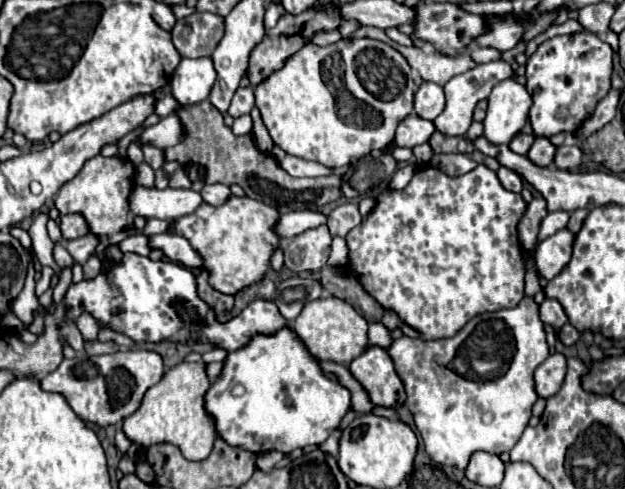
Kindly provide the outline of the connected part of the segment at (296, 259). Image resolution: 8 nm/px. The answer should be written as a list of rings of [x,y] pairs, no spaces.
[[[317,226],[305,230],[283,242],[285,266],[299,274],[299,272],[319,272],[329,258],[331,252],[331,234],[327,226]]]

